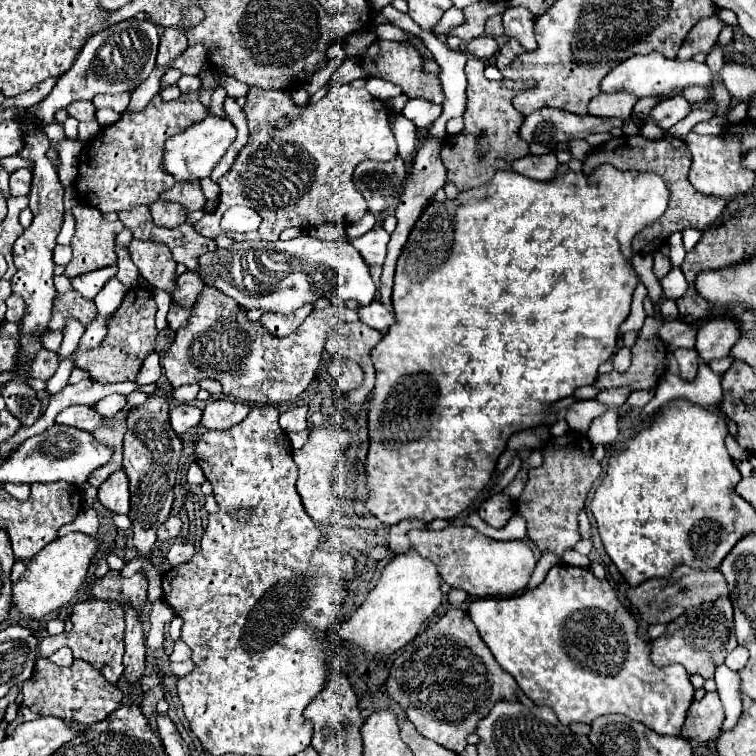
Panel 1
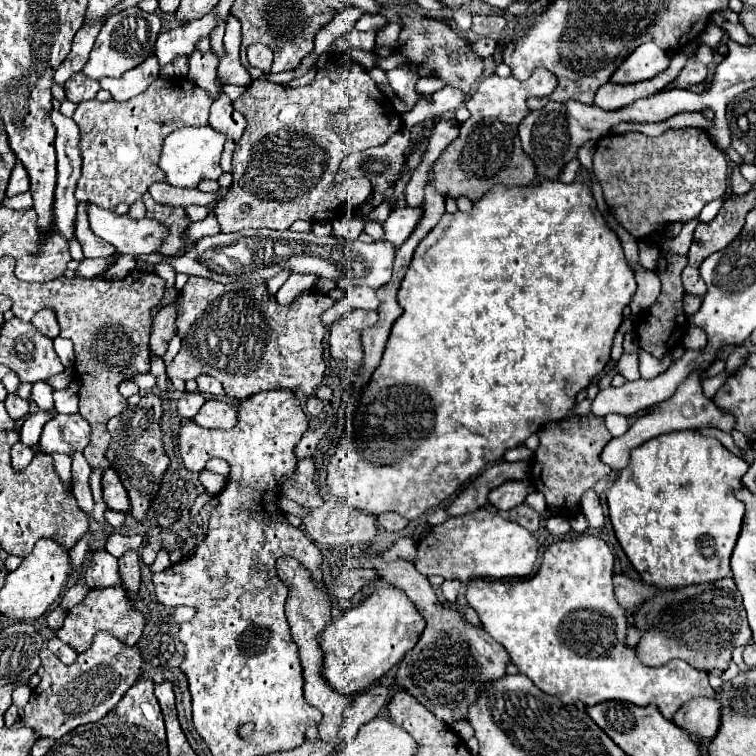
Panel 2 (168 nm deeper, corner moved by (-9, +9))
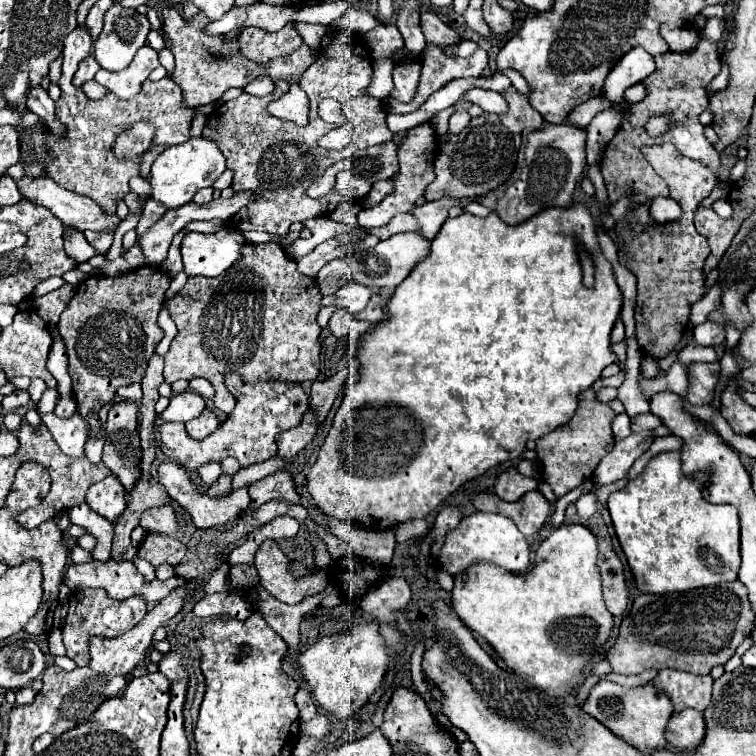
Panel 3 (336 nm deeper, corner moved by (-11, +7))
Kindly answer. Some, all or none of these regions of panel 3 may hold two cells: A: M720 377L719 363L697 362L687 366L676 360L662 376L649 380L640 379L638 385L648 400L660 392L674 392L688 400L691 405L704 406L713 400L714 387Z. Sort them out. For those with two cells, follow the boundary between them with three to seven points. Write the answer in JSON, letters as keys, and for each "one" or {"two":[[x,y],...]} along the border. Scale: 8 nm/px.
{"A":{"two":[[687,366],[687,382],[685,398]]}}

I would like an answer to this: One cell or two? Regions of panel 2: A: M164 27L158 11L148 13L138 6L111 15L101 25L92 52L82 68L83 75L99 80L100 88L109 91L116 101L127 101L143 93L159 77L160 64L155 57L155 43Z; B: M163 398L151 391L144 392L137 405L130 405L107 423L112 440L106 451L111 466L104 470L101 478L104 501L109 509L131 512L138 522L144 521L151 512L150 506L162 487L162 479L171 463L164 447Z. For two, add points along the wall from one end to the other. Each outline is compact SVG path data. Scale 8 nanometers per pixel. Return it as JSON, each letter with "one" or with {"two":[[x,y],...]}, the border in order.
{"A":{"two":[[154,56],[148,56],[120,76],[98,79]]},"B":{"two":[[111,465],[127,493],[131,511]]}}

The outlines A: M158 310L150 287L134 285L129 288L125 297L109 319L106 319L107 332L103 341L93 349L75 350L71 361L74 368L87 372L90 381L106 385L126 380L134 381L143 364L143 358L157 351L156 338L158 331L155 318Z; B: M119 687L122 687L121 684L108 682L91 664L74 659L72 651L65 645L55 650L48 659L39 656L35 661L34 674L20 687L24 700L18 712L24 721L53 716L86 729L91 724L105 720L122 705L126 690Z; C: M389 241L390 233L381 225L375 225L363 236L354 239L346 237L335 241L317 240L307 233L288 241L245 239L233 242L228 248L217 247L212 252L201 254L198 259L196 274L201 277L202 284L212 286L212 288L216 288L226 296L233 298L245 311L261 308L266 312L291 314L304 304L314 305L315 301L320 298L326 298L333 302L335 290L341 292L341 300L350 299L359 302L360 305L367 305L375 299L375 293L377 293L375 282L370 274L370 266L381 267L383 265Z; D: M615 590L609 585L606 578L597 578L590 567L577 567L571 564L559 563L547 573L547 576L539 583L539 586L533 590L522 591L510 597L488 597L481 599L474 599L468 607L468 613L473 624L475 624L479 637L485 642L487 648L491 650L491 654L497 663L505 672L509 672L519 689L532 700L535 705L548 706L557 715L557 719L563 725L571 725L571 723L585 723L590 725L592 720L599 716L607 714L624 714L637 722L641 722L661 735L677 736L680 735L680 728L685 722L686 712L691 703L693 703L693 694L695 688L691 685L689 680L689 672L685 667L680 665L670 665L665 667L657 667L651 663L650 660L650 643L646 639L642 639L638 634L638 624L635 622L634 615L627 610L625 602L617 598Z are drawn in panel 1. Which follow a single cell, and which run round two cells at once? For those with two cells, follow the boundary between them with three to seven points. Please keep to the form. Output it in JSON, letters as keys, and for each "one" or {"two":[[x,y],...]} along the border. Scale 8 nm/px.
{"A":"one","B":{"two":[[47,659],[62,666],[69,666],[74,659]]},"C":{"two":[[348,238],[347,240],[369,266]]},"D":"one"}

